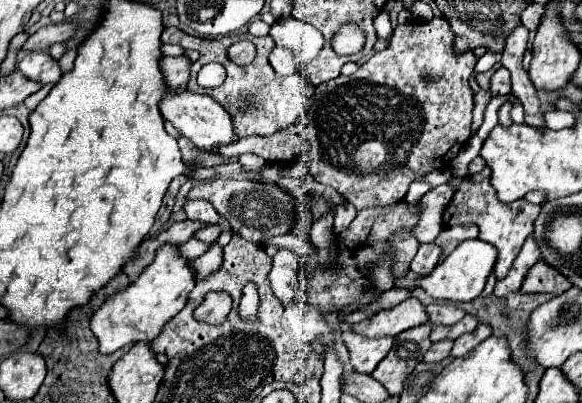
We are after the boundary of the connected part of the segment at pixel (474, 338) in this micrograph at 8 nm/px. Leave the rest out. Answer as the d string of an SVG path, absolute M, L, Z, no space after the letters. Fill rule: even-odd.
M478 324L478 328L474 332L466 332L464 336L458 336L452 348L452 356L460 358L464 354L468 354L476 344L480 344L484 338L488 338L492 334L492 330L488 328L488 324Z

